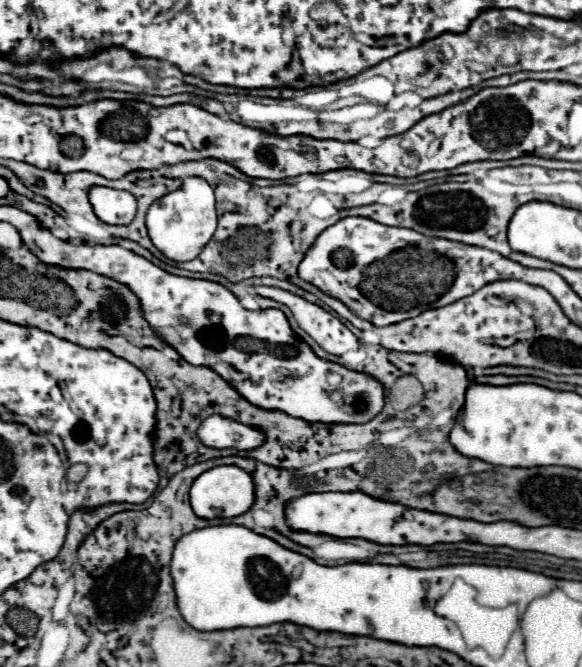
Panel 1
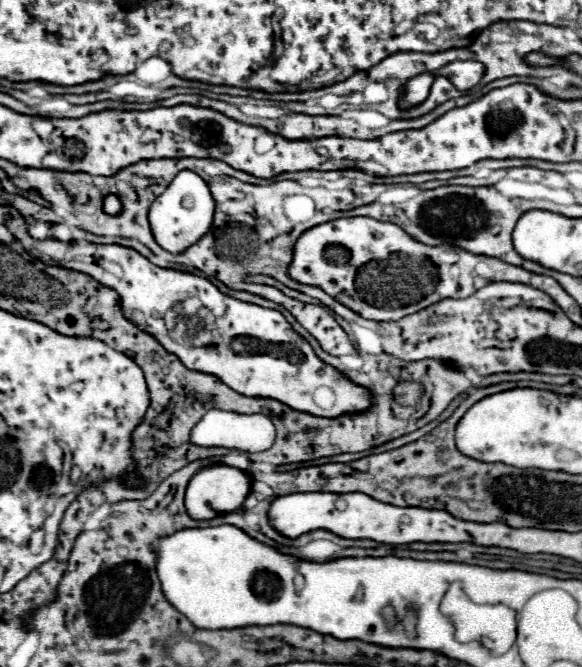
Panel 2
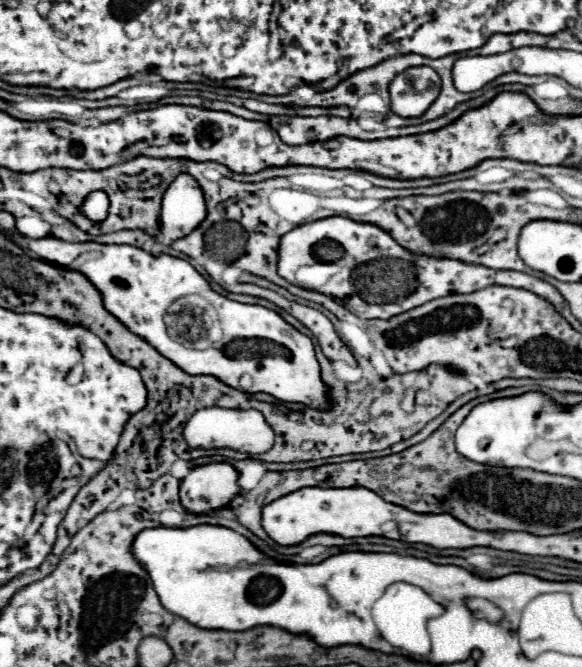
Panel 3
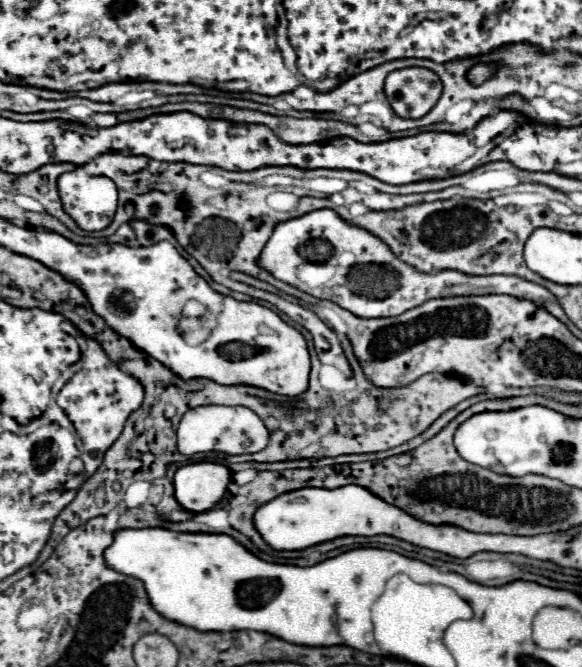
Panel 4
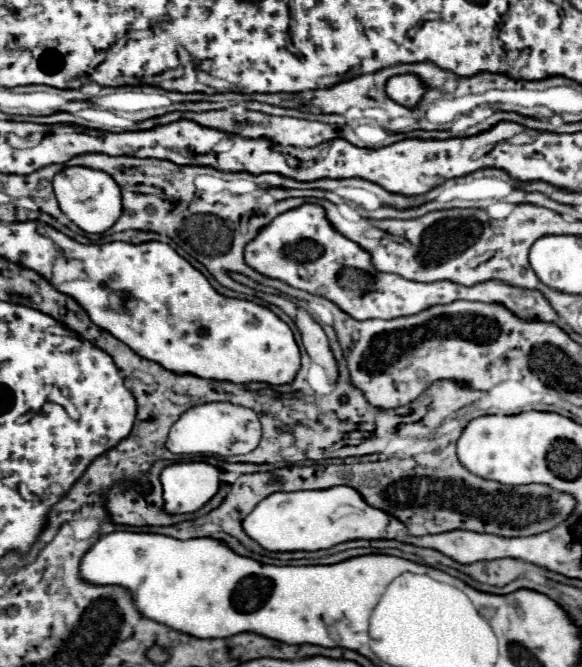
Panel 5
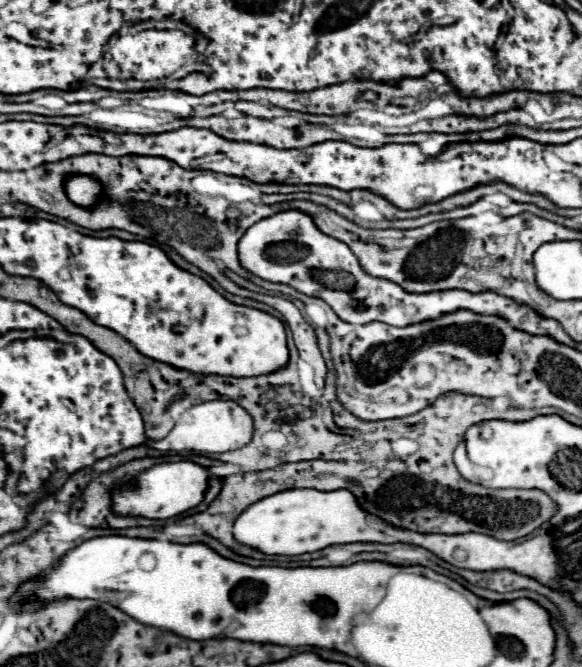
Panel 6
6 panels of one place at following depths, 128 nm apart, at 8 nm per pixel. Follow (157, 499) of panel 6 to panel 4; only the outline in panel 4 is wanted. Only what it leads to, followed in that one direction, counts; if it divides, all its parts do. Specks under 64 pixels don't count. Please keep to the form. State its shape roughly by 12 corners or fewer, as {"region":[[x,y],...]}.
{"region":[[186,464],[174,474],[184,510],[222,500],[232,472],[224,464]]}

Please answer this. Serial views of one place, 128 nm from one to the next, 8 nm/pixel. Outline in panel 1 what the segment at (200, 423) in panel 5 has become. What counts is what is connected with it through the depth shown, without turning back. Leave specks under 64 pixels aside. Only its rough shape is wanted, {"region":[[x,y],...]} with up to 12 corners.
{"region":[[222,416],[202,421],[197,436],[212,448],[252,450],[258,428]]}

